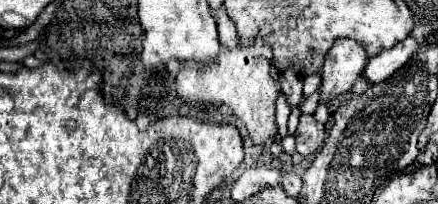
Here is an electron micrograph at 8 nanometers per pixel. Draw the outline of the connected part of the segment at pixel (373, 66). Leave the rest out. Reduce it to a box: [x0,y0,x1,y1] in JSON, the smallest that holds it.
[362,37,414,83]

